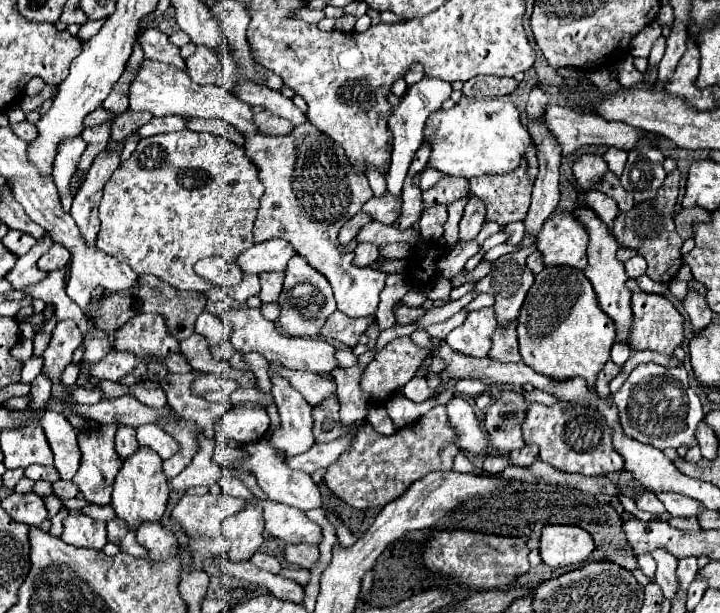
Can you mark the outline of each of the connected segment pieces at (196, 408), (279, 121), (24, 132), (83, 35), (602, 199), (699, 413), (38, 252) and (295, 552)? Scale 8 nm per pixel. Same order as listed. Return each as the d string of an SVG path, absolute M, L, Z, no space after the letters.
M192 369L190 373L174 373L164 379L164 393L168 395L168 403L174 411L178 411L184 419L190 419L198 423L202 433L208 437L214 437L216 433L216 419L224 415L224 409L220 405L208 403L202 397L190 395L190 383L198 379L198 373L204 375L198 369Z
M260 111L254 115L254 125L258 129L258 133L262 135L272 135L272 137L282 137L282 135L290 135L292 125L282 119L282 117L272 117L268 115L268 111Z
M28 121L16 123L16 125L12 127L12 131L14 131L20 139L24 139L26 143L30 143L32 139L36 139L36 135L38 135L38 129L36 129L36 127L32 127L32 123L28 123Z
M106 19L89 21L80 27L76 37L82 44L89 41L101 29L101 27L104 25L104 21L106 21Z
M590 189L586 191L586 205L596 211L596 215L608 225L608 229L612 229L612 221L618 215L618 205L614 203L614 199L600 191Z
M656 363L638 365L622 389L612 395L614 405L620 411L620 423L628 437L638 439L640 443L654 445L664 451L668 447L696 447L698 439L694 439L694 431L704 417L704 409L700 397L690 387L688 371L684 367L662 367Z
M46 233L46 235L38 241L38 245L36 245L34 251L26 253L22 259L16 261L16 269L12 271L12 275L6 277L6 279L14 285L14 289L22 289L22 287L26 287L26 285L40 283L40 281L44 281L44 279L48 277L48 273L44 273L44 271L38 269L36 261L38 261L46 251L50 251L52 245L54 245L54 239L50 237L50 233Z
M302 543L302 545L284 545L282 557L286 559L286 563L294 563L298 567L312 569L320 559L320 551L312 545L306 545L306 543Z

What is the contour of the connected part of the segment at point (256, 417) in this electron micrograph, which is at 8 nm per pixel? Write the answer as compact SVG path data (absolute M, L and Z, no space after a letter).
M250 403L232 407L224 417L222 417L222 427L224 435L232 435L234 445L242 443L254 443L262 439L268 431L270 419L264 407L254 407Z

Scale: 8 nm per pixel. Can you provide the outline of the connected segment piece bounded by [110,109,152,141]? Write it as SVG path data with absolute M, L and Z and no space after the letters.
M126 111L122 113L110 127L110 135L112 141L122 141L126 135L130 135L132 131L140 129L144 123L148 123L152 119L150 113L134 113L134 111Z

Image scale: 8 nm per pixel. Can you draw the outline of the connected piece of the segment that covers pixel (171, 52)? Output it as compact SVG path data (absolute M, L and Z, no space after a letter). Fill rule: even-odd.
M150 27L150 29L144 29L144 33L140 37L140 43L142 43L146 59L170 63L170 65L178 67L180 71L186 71L186 59L180 55L180 49L170 43L168 35Z

